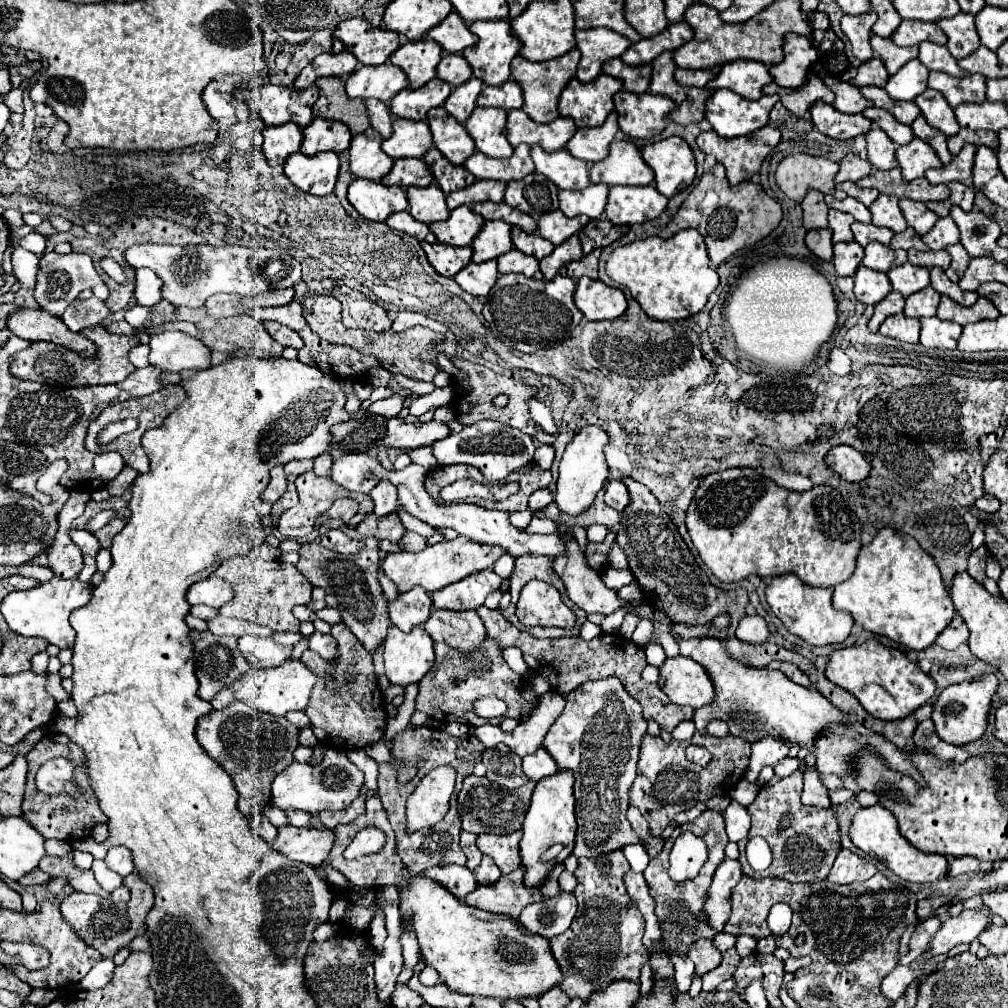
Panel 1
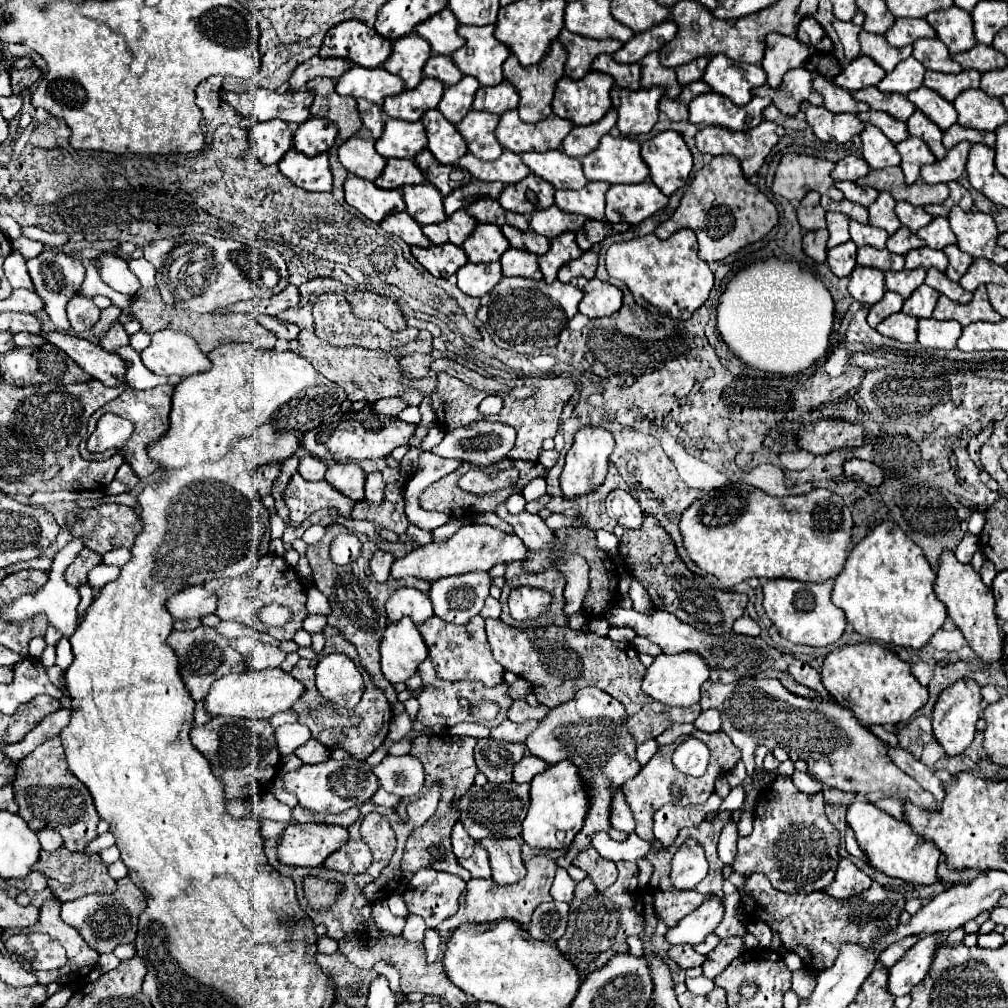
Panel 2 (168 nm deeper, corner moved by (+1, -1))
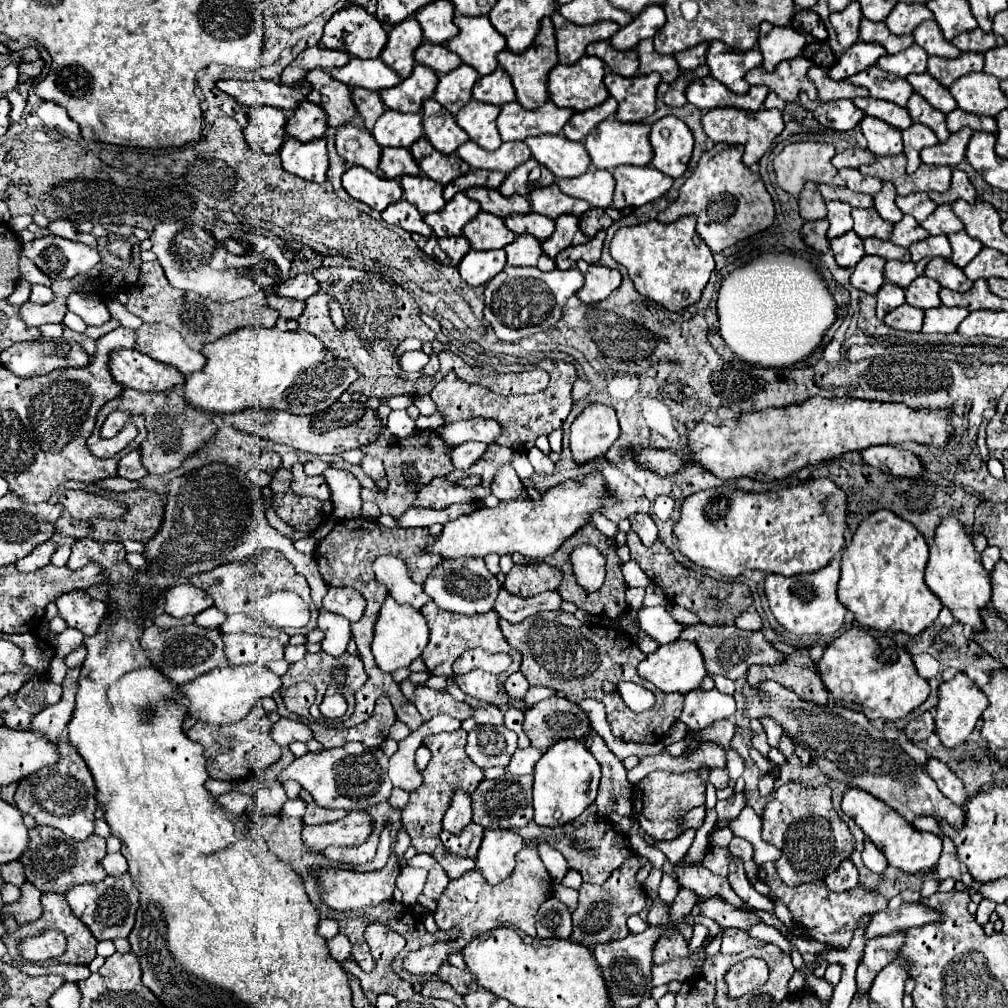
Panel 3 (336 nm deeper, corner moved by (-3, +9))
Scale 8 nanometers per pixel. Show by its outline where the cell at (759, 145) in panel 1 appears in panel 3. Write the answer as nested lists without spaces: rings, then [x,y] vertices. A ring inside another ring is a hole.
[[[717,108],[709,110],[701,118],[705,134],[713,142],[727,142],[727,144],[741,144],[744,148],[743,163],[745,166],[751,166],[759,162],[759,158],[769,150],[771,142],[783,132],[783,116],[779,110],[767,110],[761,108],[757,112],[747,112],[747,110],[735,110],[735,108]]]

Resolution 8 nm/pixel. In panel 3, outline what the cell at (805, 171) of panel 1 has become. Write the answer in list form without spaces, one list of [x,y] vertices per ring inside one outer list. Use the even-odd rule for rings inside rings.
[[[795,142],[785,146],[773,160],[777,184],[797,196],[805,182],[831,184],[837,176],[837,168],[831,164],[835,148],[819,142]]]

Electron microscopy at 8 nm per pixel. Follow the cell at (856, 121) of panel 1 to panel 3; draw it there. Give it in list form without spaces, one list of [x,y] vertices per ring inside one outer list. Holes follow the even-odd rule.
[[[803,92],[799,94],[803,106],[819,120],[825,128],[833,130],[853,130],[861,120],[863,112],[853,104],[853,100],[837,100],[837,102],[821,102],[821,100],[809,100],[809,96]]]

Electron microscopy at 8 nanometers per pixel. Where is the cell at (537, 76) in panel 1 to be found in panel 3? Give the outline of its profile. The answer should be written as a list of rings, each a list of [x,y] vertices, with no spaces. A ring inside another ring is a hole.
[[[549,18],[541,22],[541,30],[539,30],[535,42],[523,54],[513,54],[509,50],[503,50],[503,52],[499,52],[497,60],[499,60],[499,66],[511,76],[511,82],[513,82],[515,92],[517,92],[517,102],[523,108],[527,108],[527,110],[541,108],[541,104],[545,104],[549,100],[549,94],[547,94],[547,76],[559,64],[553,22]]]

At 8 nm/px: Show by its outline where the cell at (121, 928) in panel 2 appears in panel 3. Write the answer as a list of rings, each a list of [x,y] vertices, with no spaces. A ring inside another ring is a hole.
[[[127,872],[119,876],[107,876],[103,882],[97,884],[75,886],[65,896],[73,914],[93,932],[97,940],[115,940],[129,936],[135,924],[135,912],[139,908],[139,890],[135,888]]]

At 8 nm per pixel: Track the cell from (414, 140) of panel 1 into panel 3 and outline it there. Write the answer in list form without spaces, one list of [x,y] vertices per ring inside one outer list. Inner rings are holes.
[[[387,110],[377,120],[373,130],[373,138],[379,142],[379,146],[409,148],[421,136],[423,136],[421,114],[403,114],[397,110]]]

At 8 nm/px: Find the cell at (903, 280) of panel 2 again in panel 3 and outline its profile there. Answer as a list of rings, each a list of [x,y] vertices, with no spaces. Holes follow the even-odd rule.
[[[923,258],[919,262],[899,262],[899,260],[889,260],[885,264],[885,280],[893,282],[901,288],[907,288],[917,276],[925,272],[929,258]]]

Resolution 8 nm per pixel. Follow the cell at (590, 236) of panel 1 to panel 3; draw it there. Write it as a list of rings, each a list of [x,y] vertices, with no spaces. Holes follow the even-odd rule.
[[[591,208],[587,210],[581,218],[579,218],[579,228],[589,236],[593,238],[599,230],[603,230],[605,226],[609,226],[609,218],[605,214],[605,210],[599,210],[599,208]]]

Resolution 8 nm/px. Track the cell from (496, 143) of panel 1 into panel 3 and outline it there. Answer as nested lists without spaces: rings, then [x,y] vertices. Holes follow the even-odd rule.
[[[471,100],[467,106],[459,110],[455,120],[475,144],[479,144],[485,150],[497,150],[503,144],[495,126],[499,112],[501,112],[499,106]]]

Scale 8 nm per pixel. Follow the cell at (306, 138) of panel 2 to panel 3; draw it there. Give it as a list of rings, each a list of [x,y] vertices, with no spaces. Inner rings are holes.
[[[305,100],[287,120],[287,134],[299,142],[323,138],[327,132],[327,114],[317,104]]]

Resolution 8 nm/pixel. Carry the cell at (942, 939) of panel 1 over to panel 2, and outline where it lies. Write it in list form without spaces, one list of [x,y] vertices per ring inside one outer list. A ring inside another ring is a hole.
[[[927,934],[893,968],[889,968],[887,990],[893,998],[909,994],[909,990],[927,976],[931,958],[943,938],[943,934]]]

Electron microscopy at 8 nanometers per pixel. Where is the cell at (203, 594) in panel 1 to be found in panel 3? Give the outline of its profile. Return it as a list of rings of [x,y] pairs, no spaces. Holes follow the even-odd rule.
[[[193,584],[169,588],[167,592],[163,592],[163,598],[165,598],[163,610],[175,618],[183,618],[187,614],[199,614],[213,606],[211,596]]]

